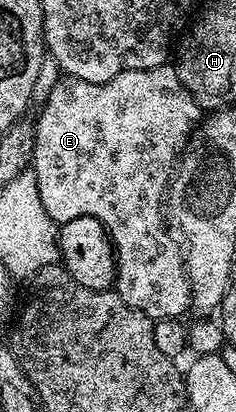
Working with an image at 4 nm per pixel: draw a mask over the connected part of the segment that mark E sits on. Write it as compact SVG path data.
M165 63L153 69L135 69L134 71L122 71L114 75L106 83L86 83L86 79L77 77L61 76L61 81L48 93L48 98L44 101L44 106L40 109L40 119L35 120L36 138L34 139L34 151L30 162L31 172L36 175L38 183L38 195L42 195L42 207L46 207L46 215L55 221L57 226L65 225L70 219L79 217L93 217L102 223L108 230L108 236L112 238L112 248L116 250L116 284L114 292L134 311L142 311L146 316L152 318L153 322L161 321L167 317L183 318L184 312L189 312L192 304L192 292L188 276L184 270L184 254L177 238L170 232L166 224L166 194L168 192L168 182L174 176L174 166L178 161L178 154L182 146L192 135L192 130L200 124L202 120L202 110L190 91L182 83L182 79L177 75L175 68L171 64Z

